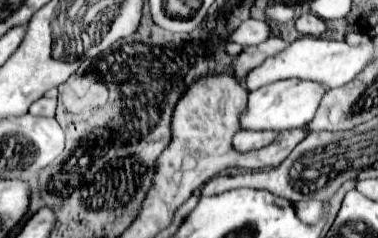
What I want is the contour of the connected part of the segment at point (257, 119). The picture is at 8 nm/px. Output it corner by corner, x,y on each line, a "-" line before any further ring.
281,80
269,86
263,86
249,94
249,102
245,112
239,116
239,128
241,130
289,130
289,128
301,128
309,120
313,120
319,102
327,88
317,82
305,82
305,80

